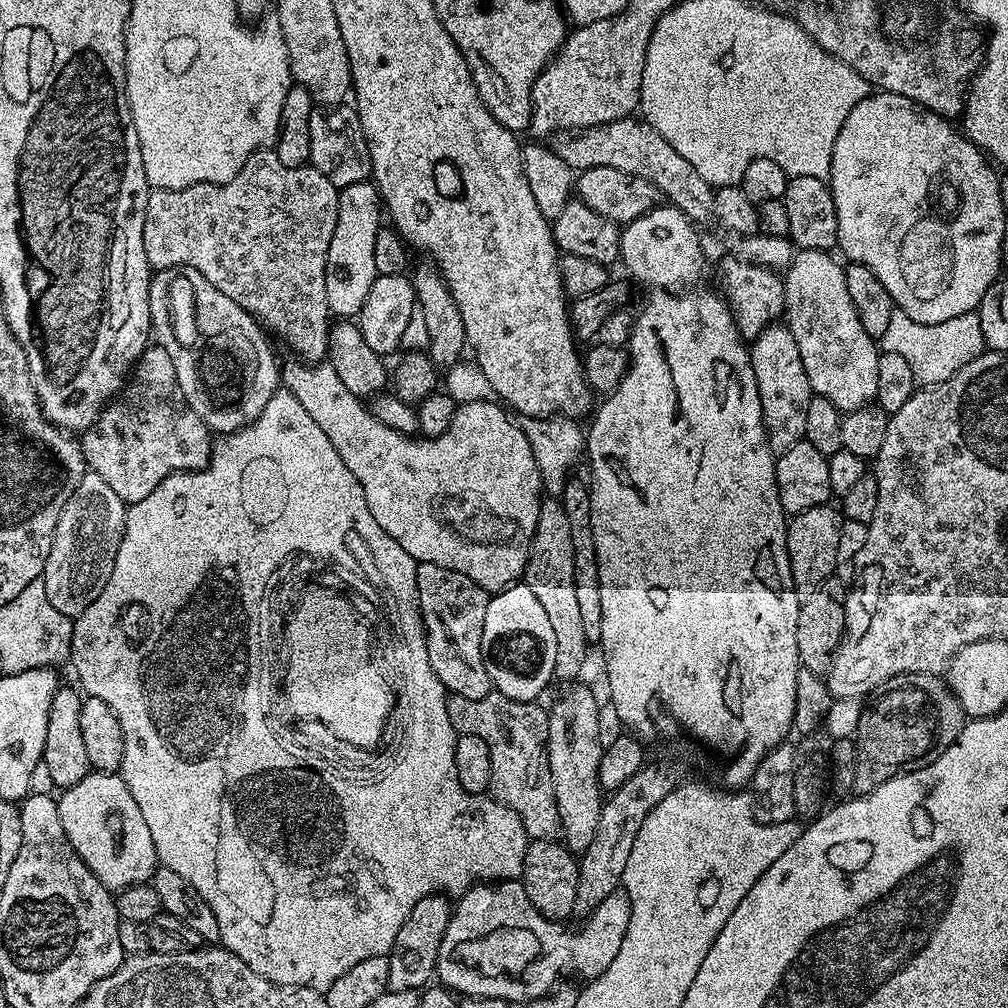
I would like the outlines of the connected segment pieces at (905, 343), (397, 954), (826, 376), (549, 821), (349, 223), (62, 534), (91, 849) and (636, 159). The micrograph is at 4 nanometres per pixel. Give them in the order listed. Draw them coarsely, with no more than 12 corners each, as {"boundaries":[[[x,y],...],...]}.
{"boundaries":[[[894,310],[883,351],[920,386],[958,374],[986,350],[976,311],[923,324]],[[422,898],[387,954],[389,992],[436,976],[453,907]],[[799,249],[786,326],[815,395],[875,401],[881,349],[832,252]],[[449,695],[459,735],[490,746],[491,795],[531,839],[562,829],[548,708]],[[375,183],[340,189],[326,254],[336,318],[359,317],[382,227]],[[85,471],[66,498],[43,579],[75,618],[102,594],[126,505]],[[123,775],[63,789],[70,846],[109,890],[151,881],[150,826]],[[640,118],[555,145],[573,170],[614,166],[697,226],[712,185]]]}

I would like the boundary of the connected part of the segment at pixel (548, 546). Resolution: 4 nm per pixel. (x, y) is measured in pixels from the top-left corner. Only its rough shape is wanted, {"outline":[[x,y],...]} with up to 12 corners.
{"outline":[[543,501],[523,583],[554,630],[552,676],[581,679],[590,645],[563,503]]}

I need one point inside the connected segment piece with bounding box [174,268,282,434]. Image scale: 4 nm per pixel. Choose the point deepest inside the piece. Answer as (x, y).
(228, 394)

